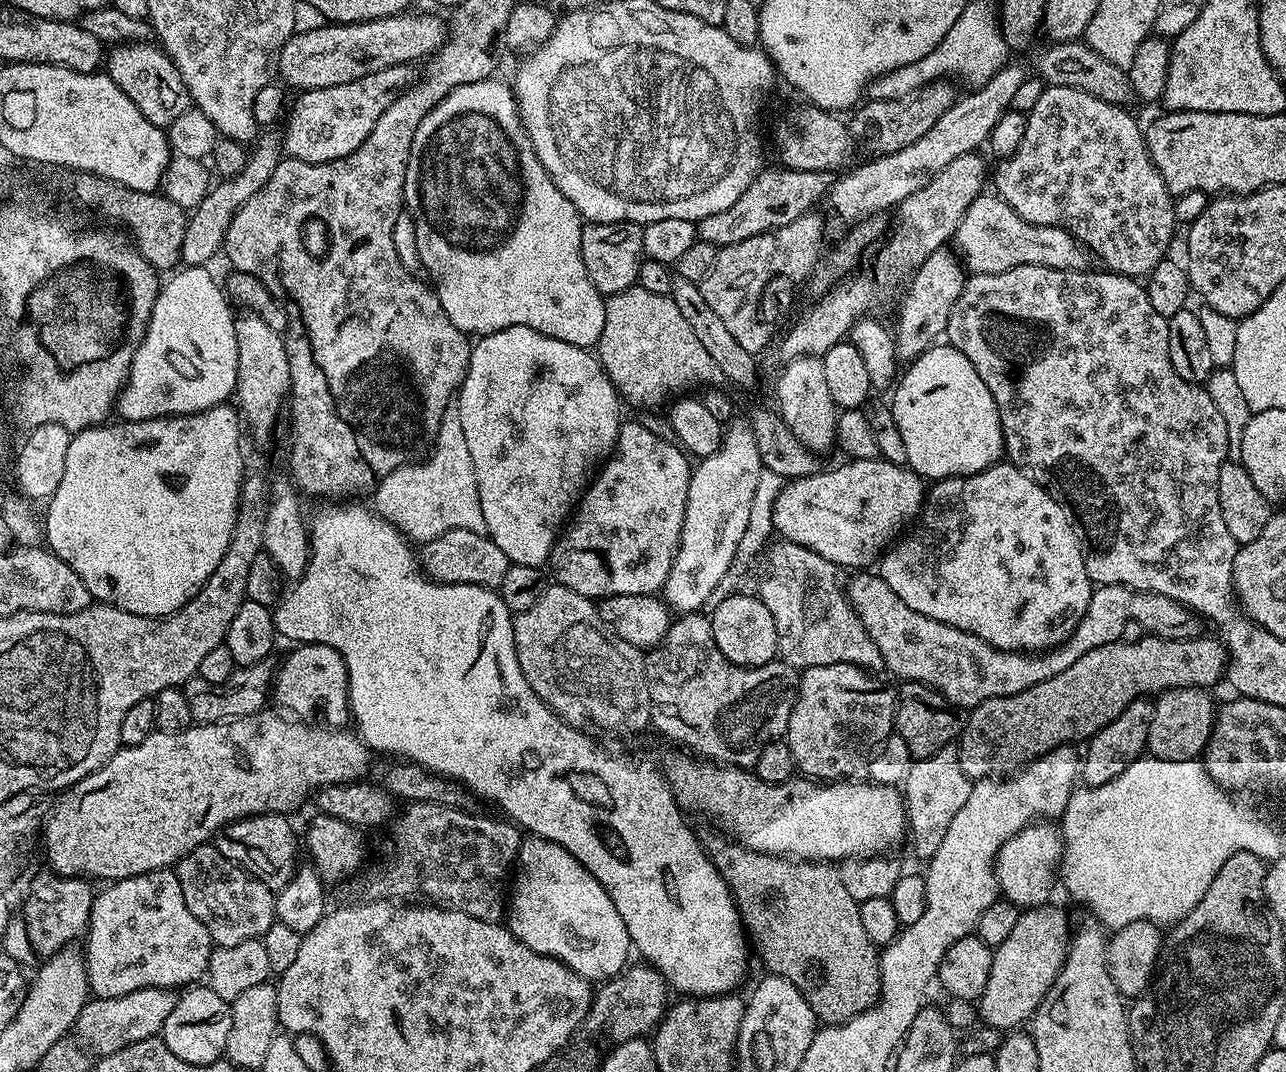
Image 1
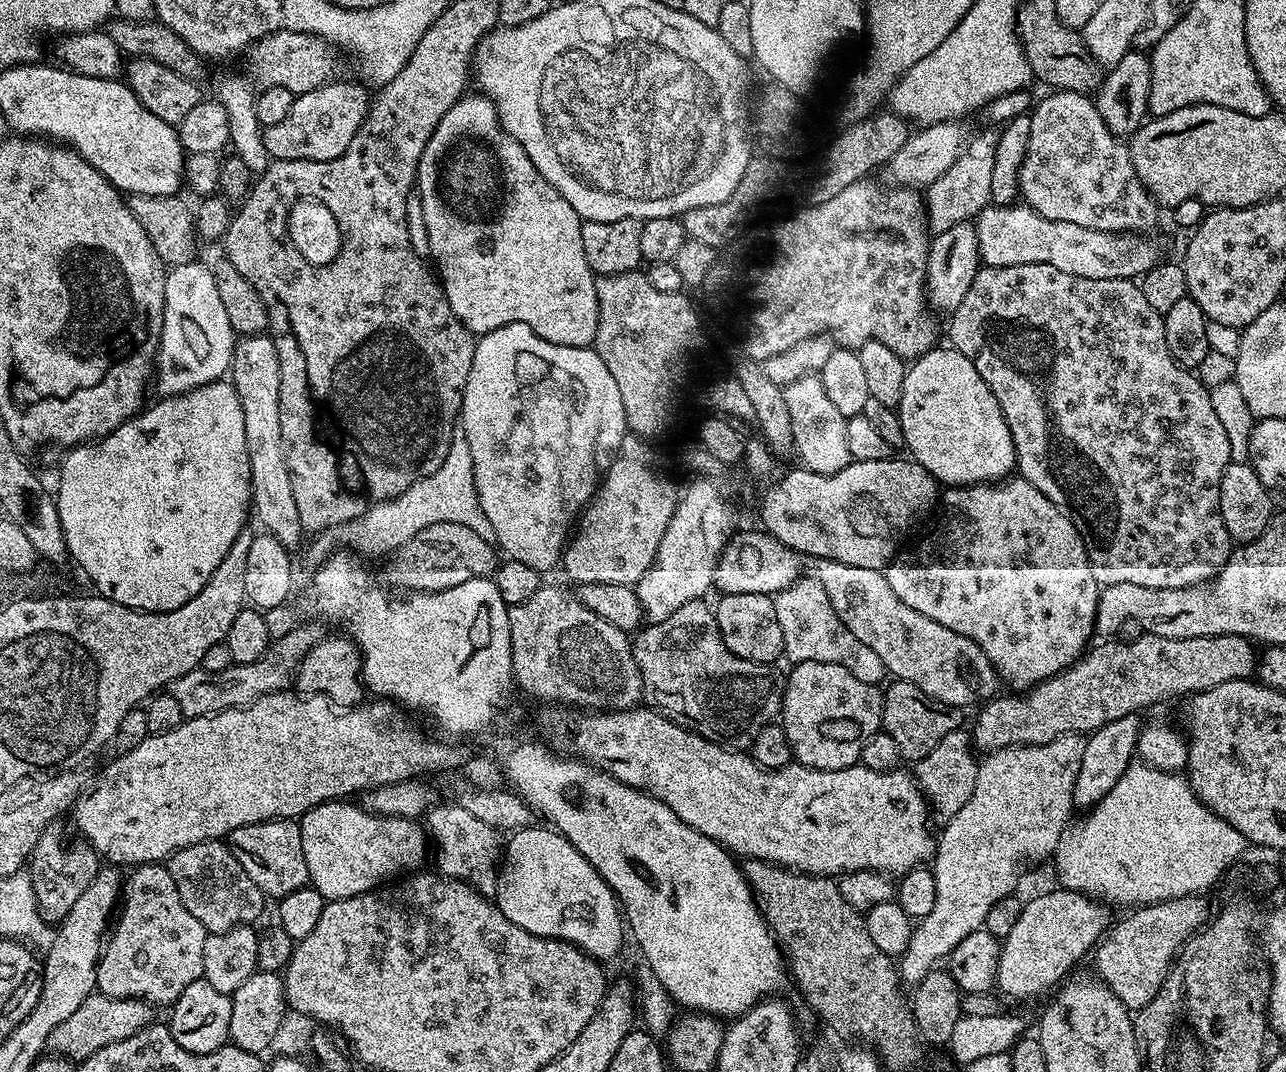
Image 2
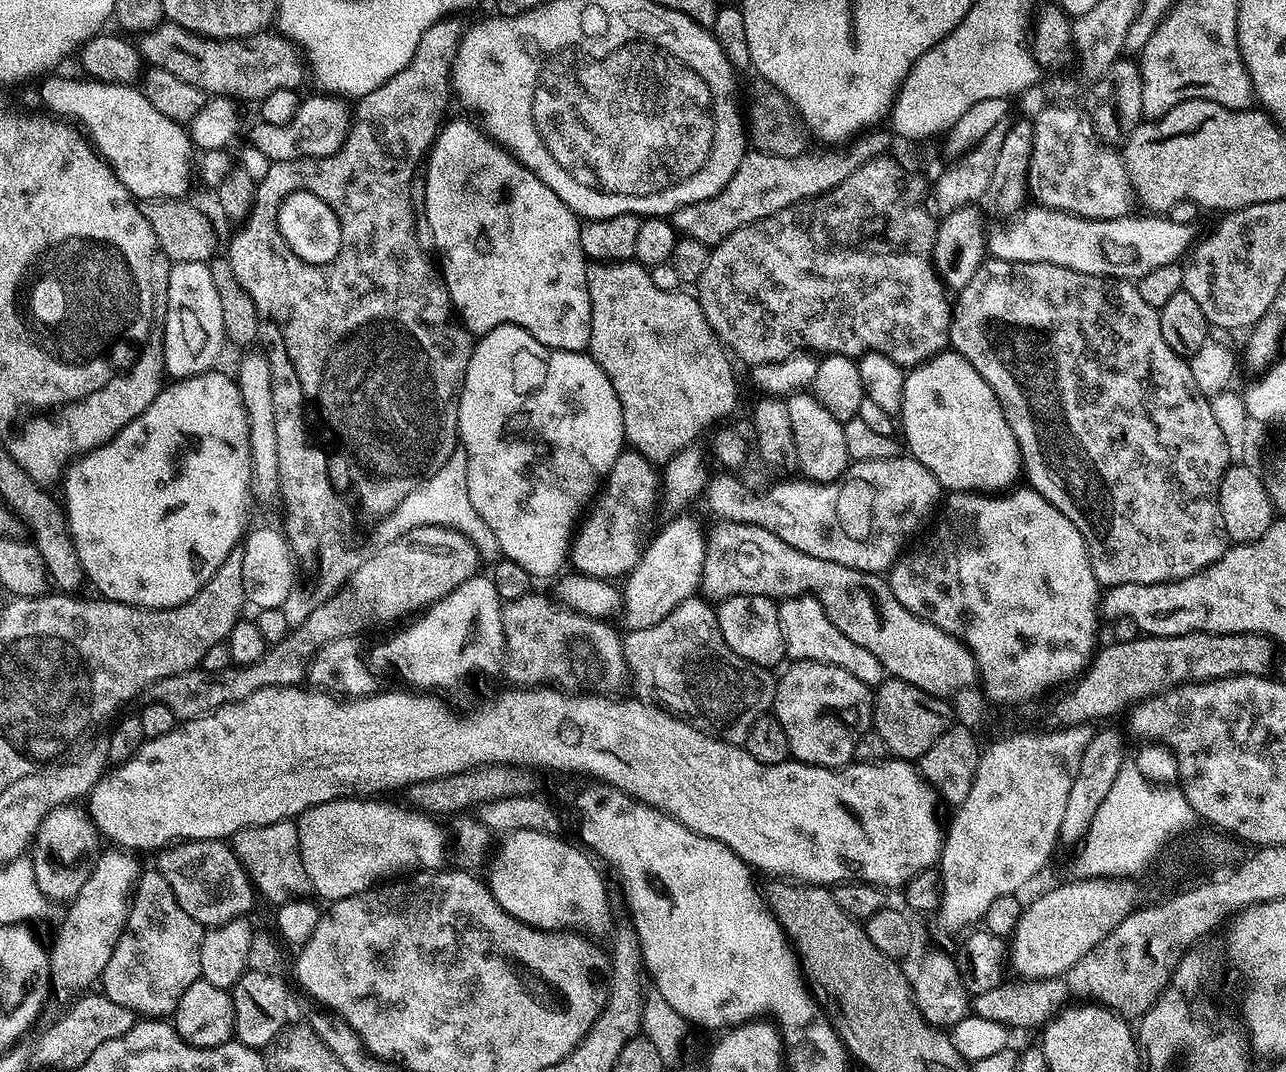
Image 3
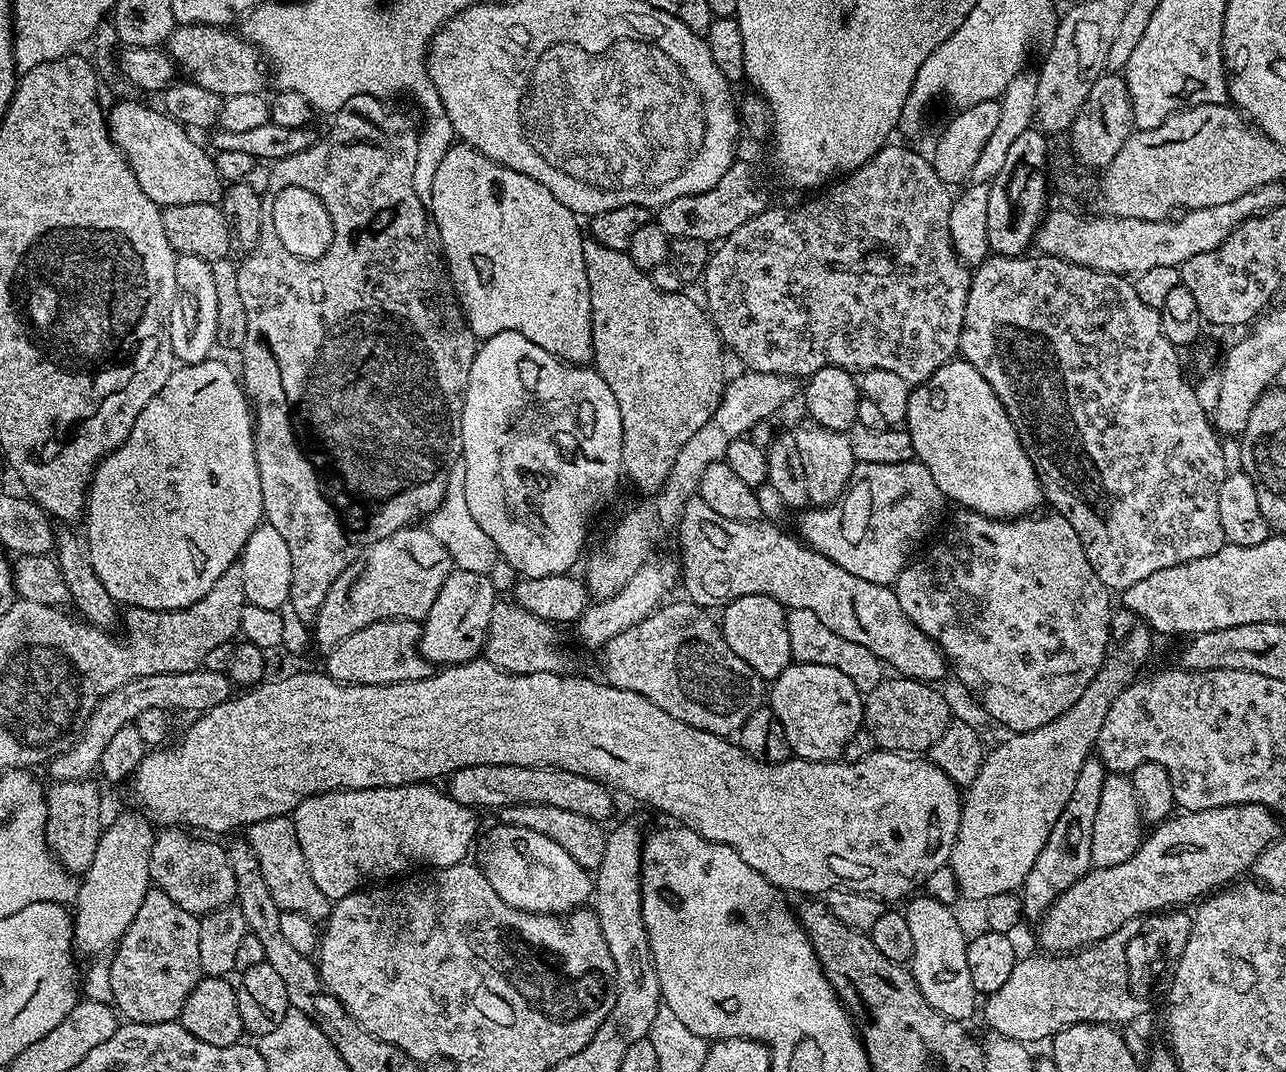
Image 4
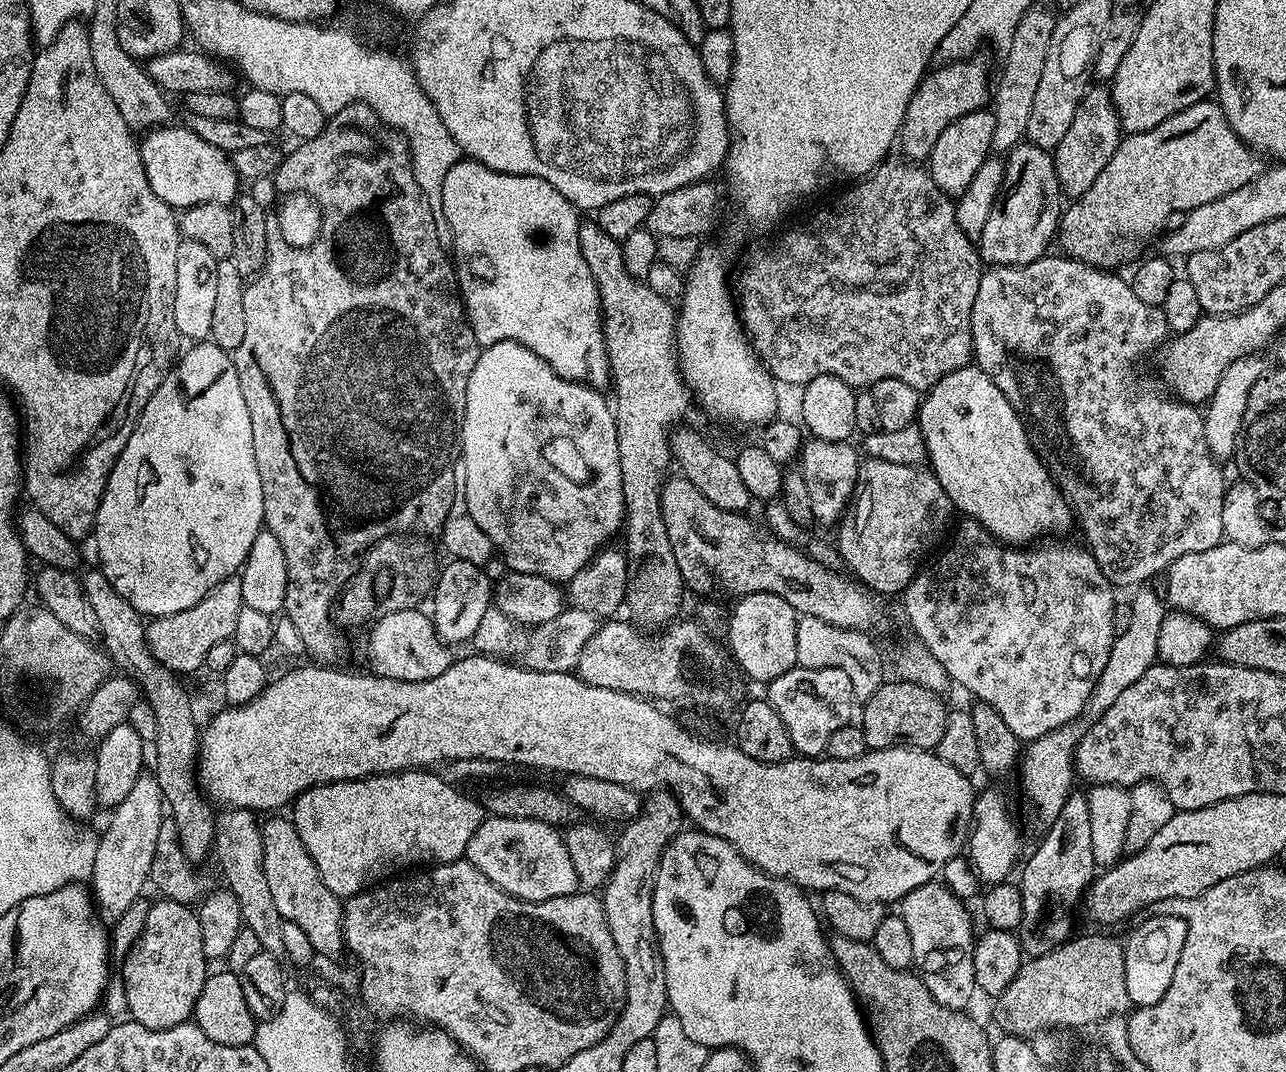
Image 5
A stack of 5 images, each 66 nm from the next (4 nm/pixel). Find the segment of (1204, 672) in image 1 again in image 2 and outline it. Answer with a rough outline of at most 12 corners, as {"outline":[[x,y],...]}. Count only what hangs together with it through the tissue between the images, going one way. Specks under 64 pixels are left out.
{"outline":[[1246,636],[1089,647],[989,699],[981,753],[1091,734],[1159,700],[1251,677]]}

